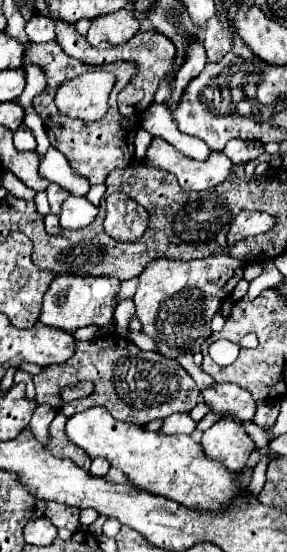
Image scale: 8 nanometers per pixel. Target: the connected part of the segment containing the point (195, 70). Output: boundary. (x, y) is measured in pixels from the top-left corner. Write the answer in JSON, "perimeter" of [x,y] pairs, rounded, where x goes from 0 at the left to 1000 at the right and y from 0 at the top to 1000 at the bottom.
{"perimeter":[[[672,72],[659,76],[659,87],[652,87],[652,105],[645,105],[645,116],[624,123],[617,138],[610,138],[610,156],[603,156],[603,167],[596,174],[582,178],[575,192],[596,196],[610,192],[610,185],[624,185],[624,178],[638,174],[638,163],[652,159],[652,149],[666,149],[666,141],[686,141],[700,134],[700,127],[714,123],[714,87],[707,87],[707,76],[700,72]]]}

